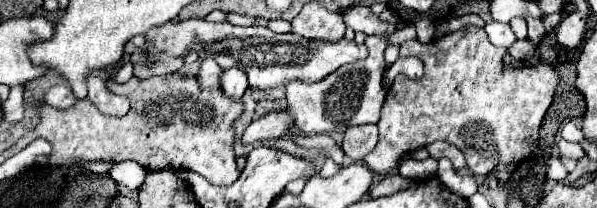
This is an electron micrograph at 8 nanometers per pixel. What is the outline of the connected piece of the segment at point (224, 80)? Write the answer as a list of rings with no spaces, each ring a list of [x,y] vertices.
[[[227,69],[221,73],[221,85],[229,97],[243,97],[245,89],[249,87],[247,75],[241,73],[241,69]]]

